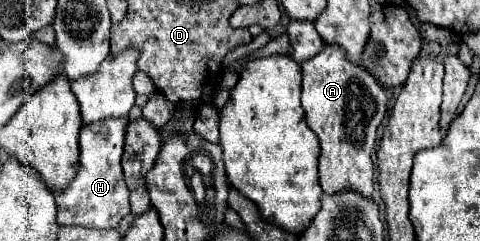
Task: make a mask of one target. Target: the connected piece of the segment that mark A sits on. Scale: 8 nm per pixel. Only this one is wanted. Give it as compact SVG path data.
M325 43L323 49L301 63L303 69L303 93L301 105L307 115L307 125L317 133L321 143L319 153L319 185L323 193L337 193L343 189L361 191L361 195L371 197L373 193L373 159L371 153L377 145L377 131L387 115L387 95L379 83L367 75L367 71L347 59L347 53L339 45Z

